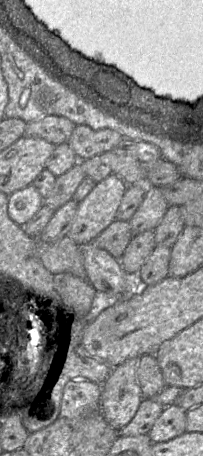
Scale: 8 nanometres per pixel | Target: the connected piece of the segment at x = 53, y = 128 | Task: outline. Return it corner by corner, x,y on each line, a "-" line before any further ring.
47,116
41,120
27,123
25,135
48,141
54,146
67,143
75,124
60,116

